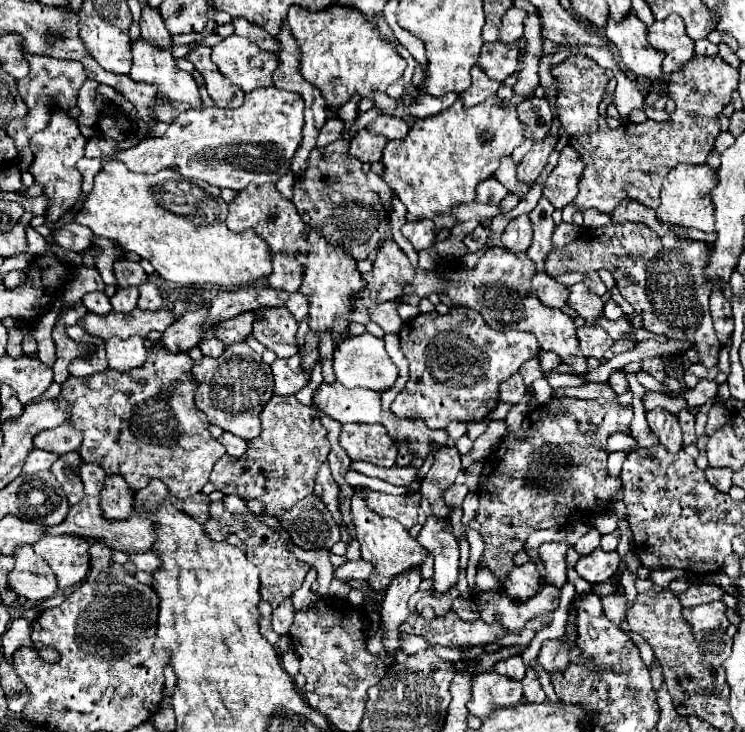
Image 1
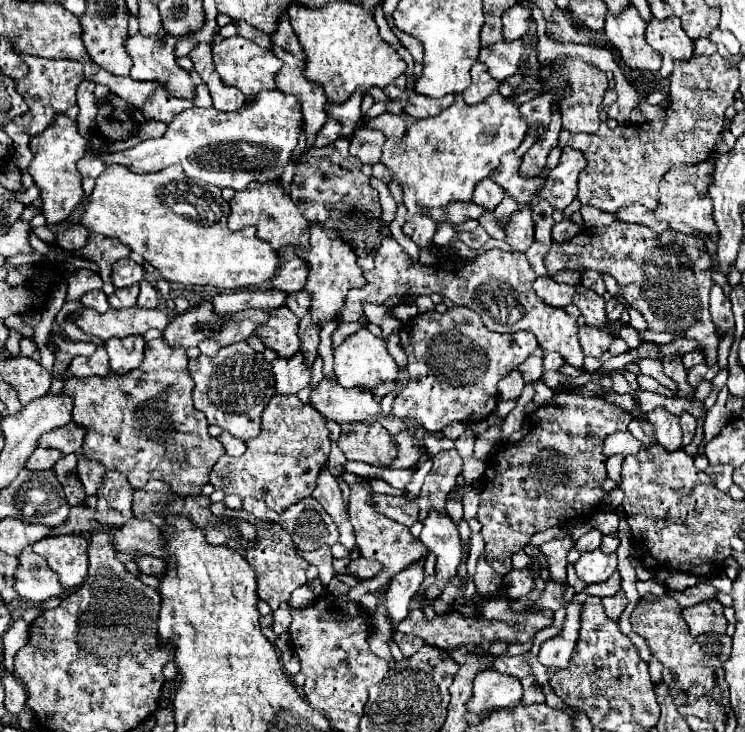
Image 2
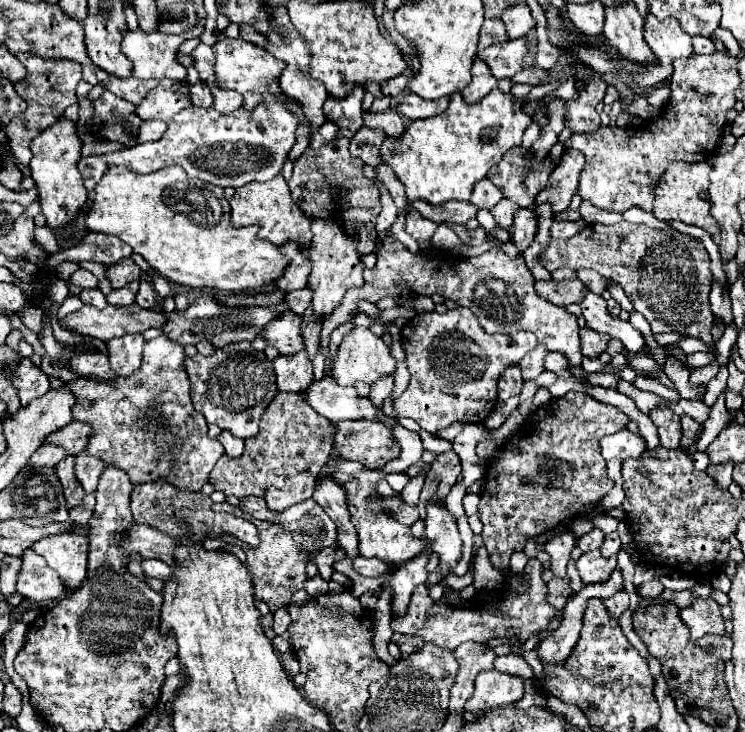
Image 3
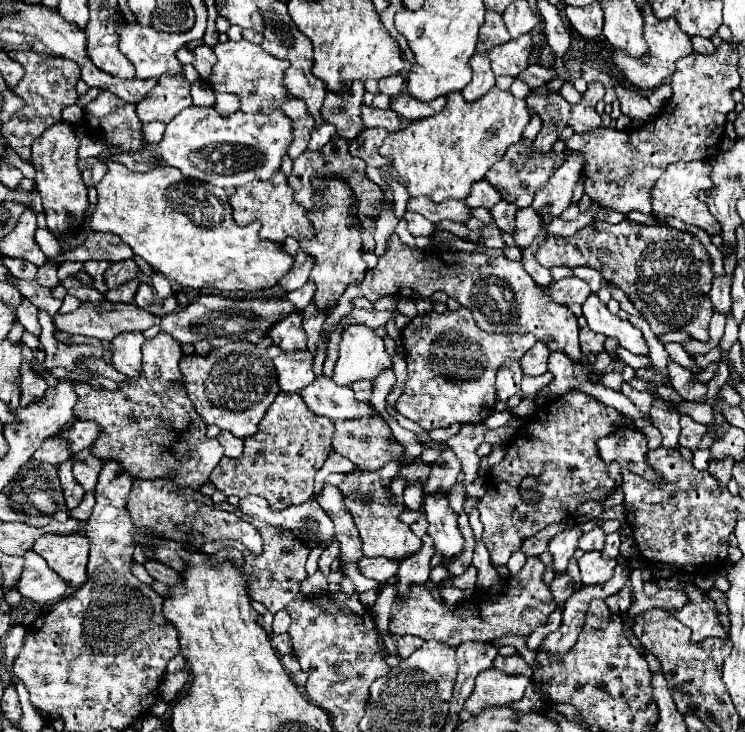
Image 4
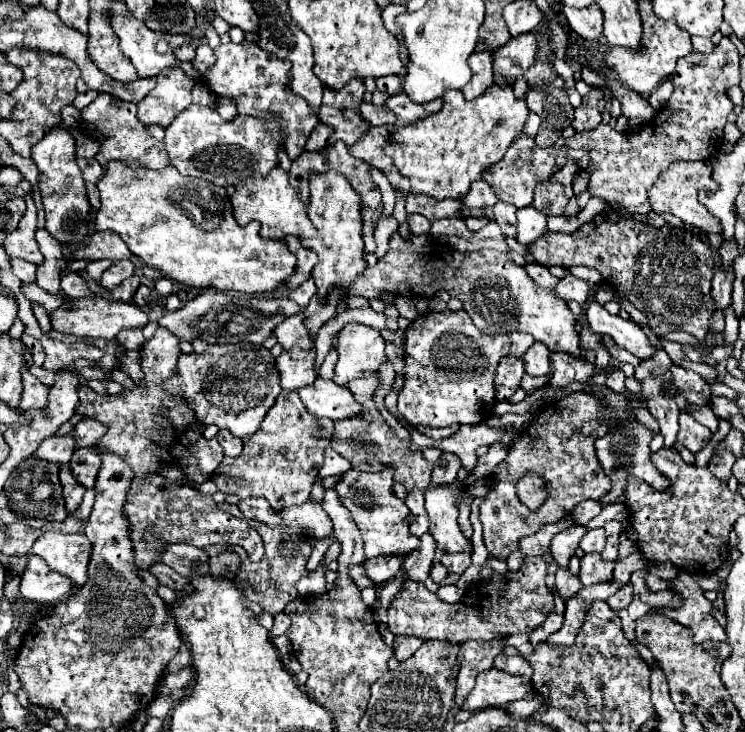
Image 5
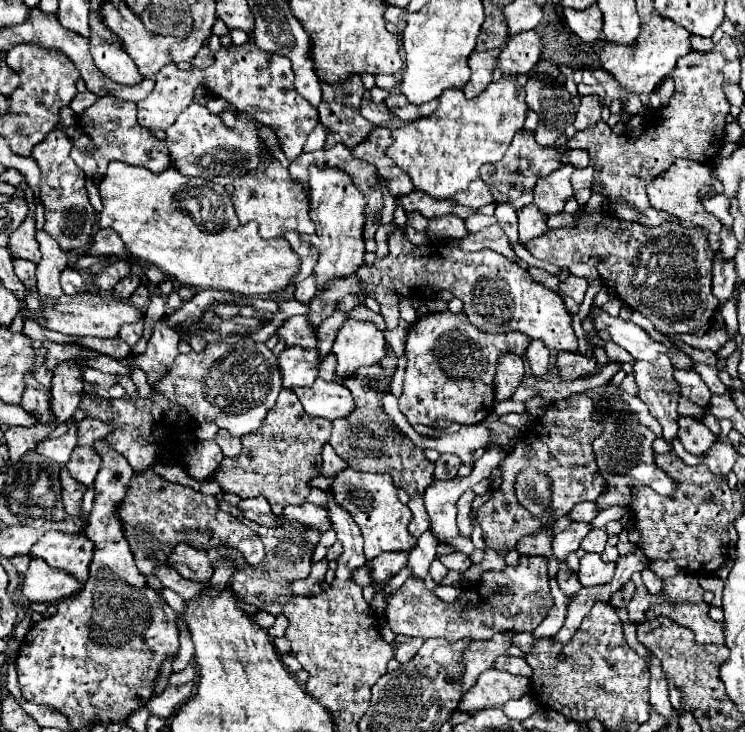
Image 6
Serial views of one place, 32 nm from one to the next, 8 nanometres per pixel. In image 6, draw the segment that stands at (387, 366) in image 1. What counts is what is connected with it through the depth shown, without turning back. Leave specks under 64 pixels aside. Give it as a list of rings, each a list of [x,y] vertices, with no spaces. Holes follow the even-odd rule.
[[[348,320],[338,330],[332,352],[338,358],[334,382],[344,384],[344,380],[356,376],[358,368],[380,364],[382,356],[386,356],[384,336],[374,324]]]

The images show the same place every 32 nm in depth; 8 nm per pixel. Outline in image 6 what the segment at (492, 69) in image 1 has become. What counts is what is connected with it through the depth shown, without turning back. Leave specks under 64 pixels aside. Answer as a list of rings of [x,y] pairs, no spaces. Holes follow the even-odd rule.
[[[520,32],[510,36],[508,44],[500,50],[498,68],[506,76],[526,74],[538,60],[542,52],[542,40],[536,32]]]

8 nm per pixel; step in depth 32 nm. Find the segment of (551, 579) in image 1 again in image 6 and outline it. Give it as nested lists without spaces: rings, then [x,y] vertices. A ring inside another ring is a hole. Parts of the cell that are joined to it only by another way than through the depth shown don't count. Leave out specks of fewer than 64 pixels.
[[[572,522],[564,532],[558,532],[552,540],[552,552],[556,560],[566,562],[566,556],[580,548],[580,542],[586,536],[586,532],[590,532],[590,524],[582,522]]]

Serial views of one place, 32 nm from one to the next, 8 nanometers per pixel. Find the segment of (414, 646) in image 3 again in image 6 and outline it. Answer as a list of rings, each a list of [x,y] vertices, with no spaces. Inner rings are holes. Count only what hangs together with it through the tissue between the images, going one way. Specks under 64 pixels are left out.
[[[398,638],[398,644],[396,644],[396,640],[394,640],[394,644],[392,644],[392,648],[394,648],[394,658],[396,658],[398,662],[406,662],[408,658],[414,656],[416,650],[420,650],[422,642],[424,642],[424,640],[420,640],[420,638]]]

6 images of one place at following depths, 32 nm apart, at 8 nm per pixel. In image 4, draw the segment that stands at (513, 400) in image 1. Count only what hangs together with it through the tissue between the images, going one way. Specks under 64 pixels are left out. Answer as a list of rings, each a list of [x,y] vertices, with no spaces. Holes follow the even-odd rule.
[[[518,362],[506,364],[500,372],[500,376],[496,378],[496,392],[498,392],[498,400],[506,402],[510,396],[520,392],[520,380],[522,380],[522,370]]]

